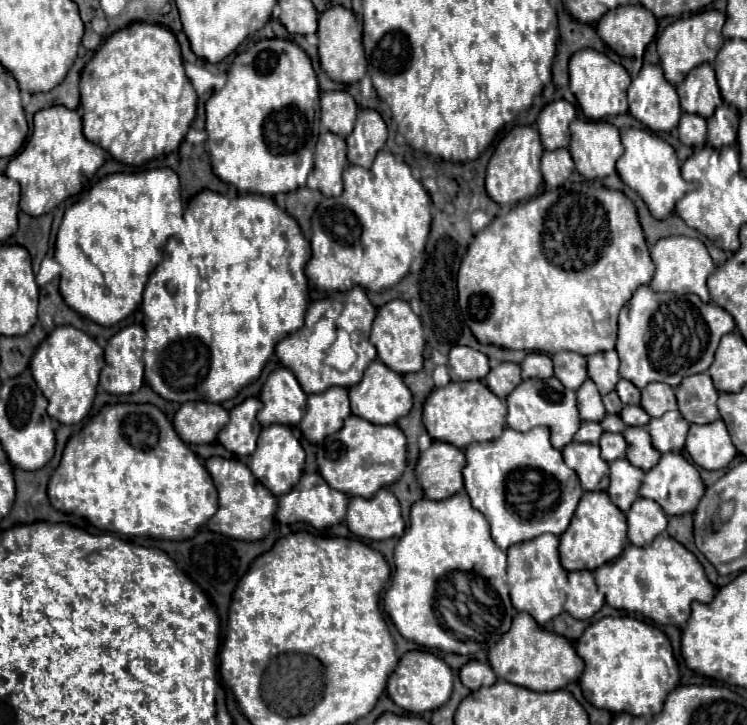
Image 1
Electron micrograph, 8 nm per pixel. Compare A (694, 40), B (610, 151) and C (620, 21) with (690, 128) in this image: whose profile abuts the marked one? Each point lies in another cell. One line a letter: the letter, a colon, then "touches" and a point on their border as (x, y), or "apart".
A: apart
B: apart
C: apart

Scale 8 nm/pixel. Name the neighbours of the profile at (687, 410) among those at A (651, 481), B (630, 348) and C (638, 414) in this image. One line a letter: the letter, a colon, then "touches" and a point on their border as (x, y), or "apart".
A: apart
B: touches (689, 376)
C: apart

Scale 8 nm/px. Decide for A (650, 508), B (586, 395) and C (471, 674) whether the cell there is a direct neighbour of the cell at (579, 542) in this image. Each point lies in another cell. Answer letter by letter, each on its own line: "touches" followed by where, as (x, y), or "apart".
A: touches (627, 528)
B: apart
C: apart

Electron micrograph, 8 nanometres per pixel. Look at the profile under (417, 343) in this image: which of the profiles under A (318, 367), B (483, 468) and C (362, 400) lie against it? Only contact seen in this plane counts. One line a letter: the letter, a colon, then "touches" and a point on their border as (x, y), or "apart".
A: touches (370, 333)
B: apart
C: touches (388, 367)

